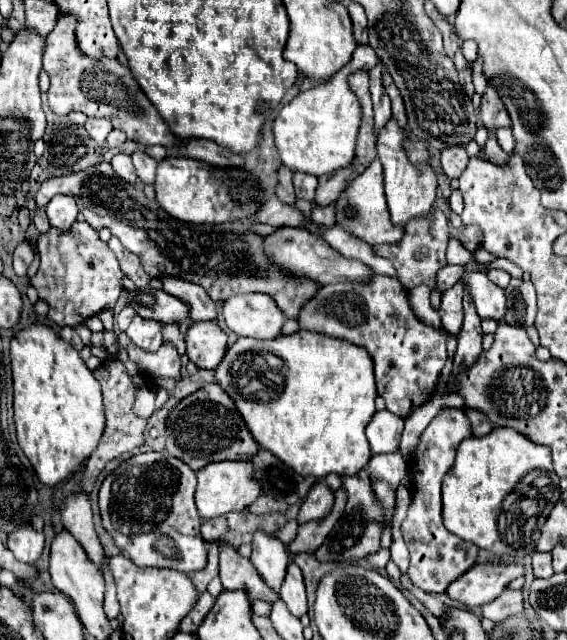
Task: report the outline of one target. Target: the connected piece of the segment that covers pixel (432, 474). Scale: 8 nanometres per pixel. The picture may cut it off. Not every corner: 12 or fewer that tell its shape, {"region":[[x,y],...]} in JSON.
{"region":[[458,408],[424,430],[422,462],[404,520],[408,576],[444,592],[476,562],[478,546],[442,524],[442,478],[470,422]]}

